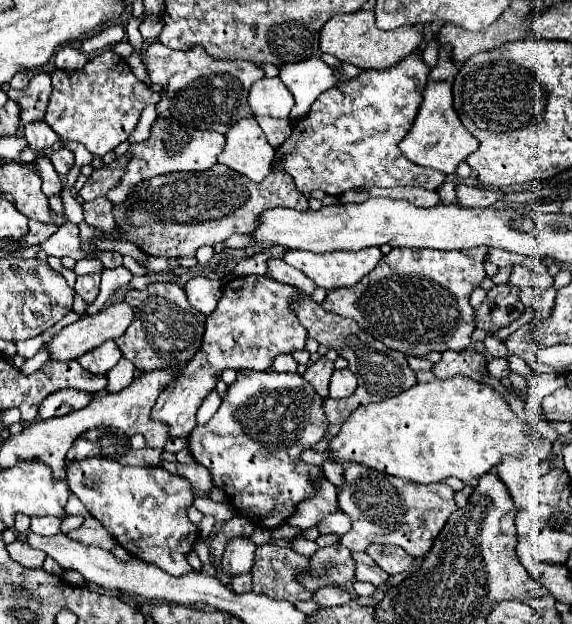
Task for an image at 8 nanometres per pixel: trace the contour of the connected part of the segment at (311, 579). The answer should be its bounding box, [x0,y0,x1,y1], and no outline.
[297,544,355,592]

